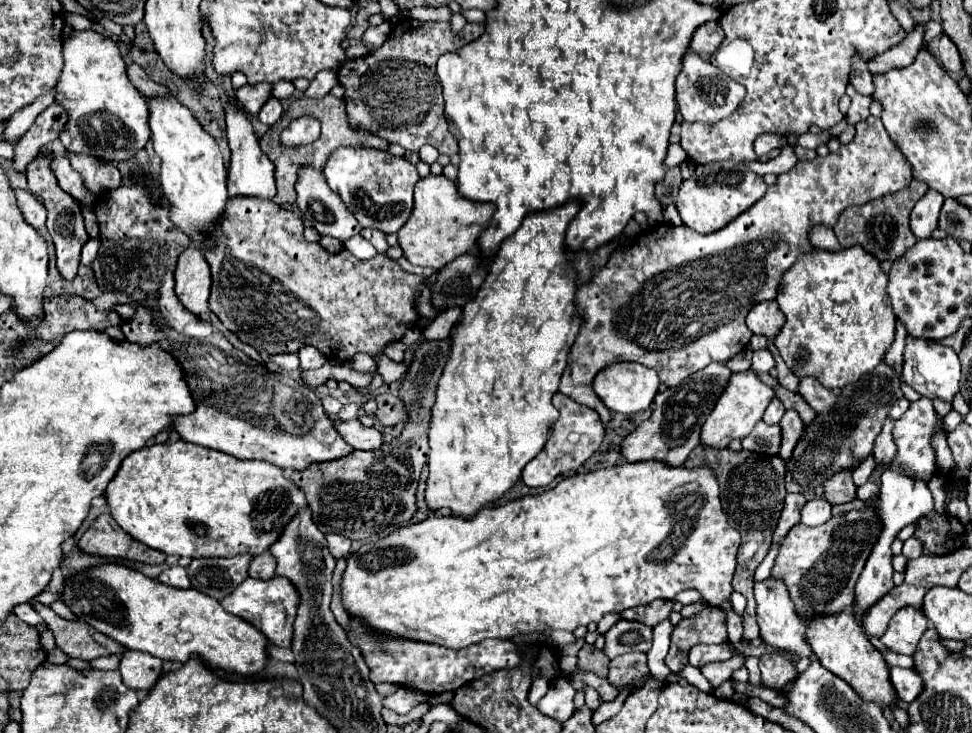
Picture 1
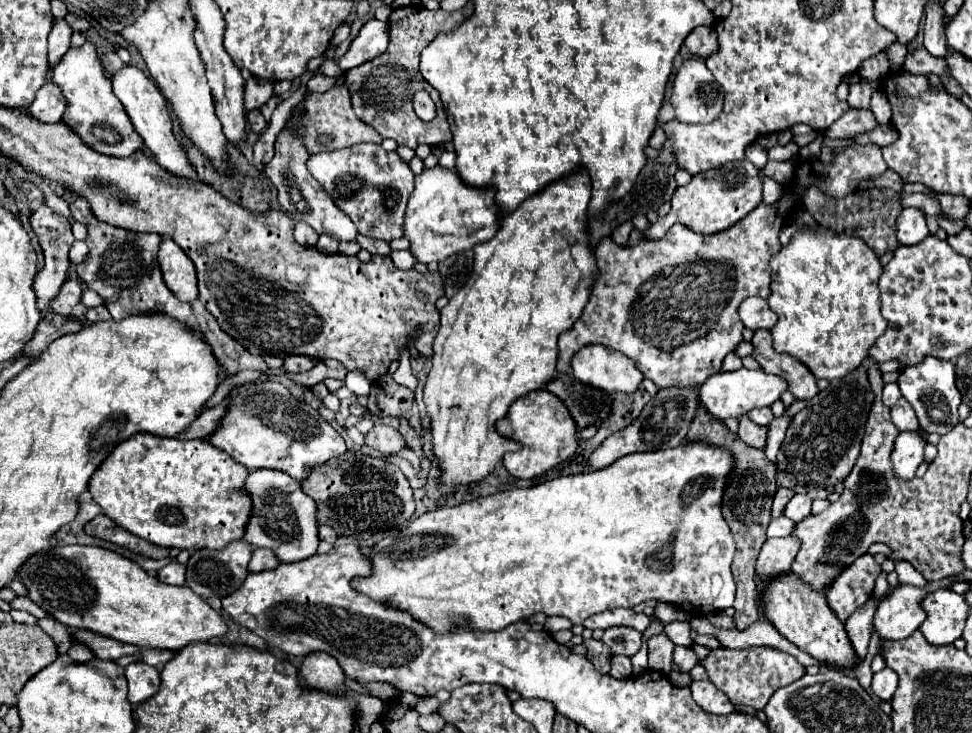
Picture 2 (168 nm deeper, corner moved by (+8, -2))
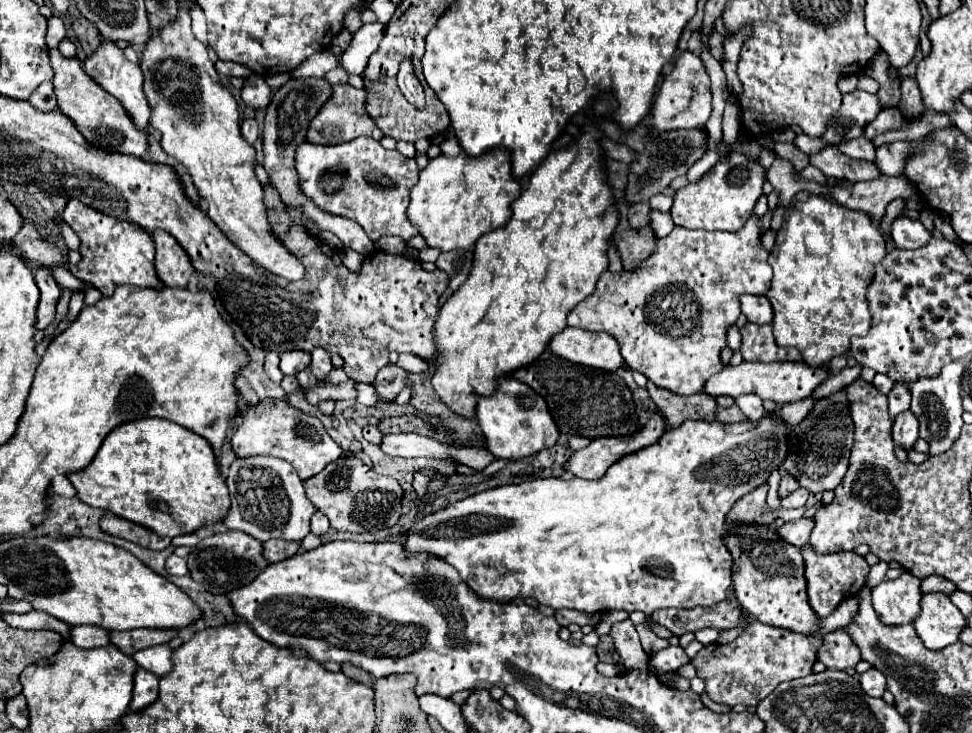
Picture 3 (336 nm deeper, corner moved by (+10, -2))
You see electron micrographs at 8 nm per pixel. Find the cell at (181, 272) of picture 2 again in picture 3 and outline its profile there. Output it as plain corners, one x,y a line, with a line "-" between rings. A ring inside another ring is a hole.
155,230
151,236
155,242
157,278
161,278
165,286
187,288
189,278
195,272
185,250
181,250
179,242
171,234
165,234
165,230

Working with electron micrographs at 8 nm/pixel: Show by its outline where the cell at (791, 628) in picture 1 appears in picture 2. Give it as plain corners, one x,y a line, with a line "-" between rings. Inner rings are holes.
795,536
767,538
755,566
757,588
761,590
763,582
769,582
773,576
781,572
787,572
787,568
791,568
791,562
795,560
797,550
799,550
799,538

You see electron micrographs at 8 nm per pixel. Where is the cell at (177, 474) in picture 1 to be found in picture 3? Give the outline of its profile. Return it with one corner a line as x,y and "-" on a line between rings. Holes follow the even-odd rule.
161,418
127,422
125,426
113,430
113,434
109,434
109,438
101,444
97,458
93,458
93,462
81,470
81,474
71,474
69,480
75,486
77,496
89,506
97,506
169,538
193,534
205,524
221,524
227,518
231,506
229,488
211,444
191,430
185,430
183,426
161,422

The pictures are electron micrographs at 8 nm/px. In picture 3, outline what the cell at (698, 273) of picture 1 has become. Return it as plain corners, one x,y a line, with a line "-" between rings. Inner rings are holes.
751,214
749,222
745,222
745,226
733,234
729,232
705,232
705,230
685,230
685,228
679,228
675,226
673,232
667,236
667,238
659,238
657,240
657,246
653,250
653,254
641,262
641,266
637,266
635,270
621,270
621,272
609,272
605,270
597,282
597,290
585,298
583,302
579,302
567,316
567,326
577,326
577,328
583,328
583,330
589,330
589,332
607,332
611,334
617,342
619,342
619,348
621,348
621,356
625,358
625,364
631,368
631,370
637,370
641,374
645,374
655,386
659,388
665,388
665,390
671,390
671,392
677,392
677,394
697,394
703,390
705,382
717,374
723,364
721,364
721,352
723,348
727,348
727,330
737,322
741,310
739,310
739,298
743,294
753,294
753,296
763,296
767,290
769,290
769,282
771,282
771,266
767,262
769,254
767,250
763,248
761,244
761,218
757,214

